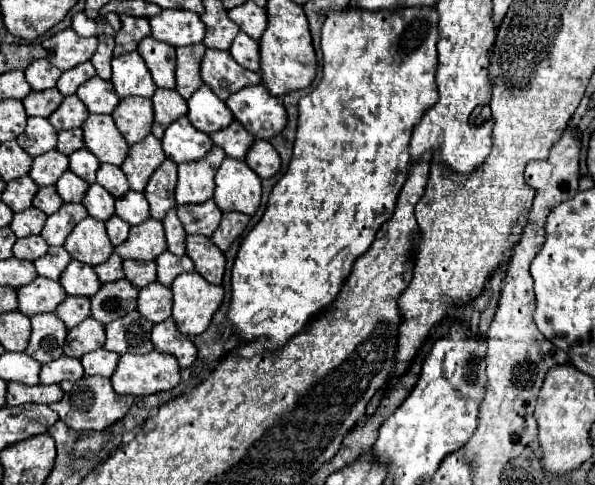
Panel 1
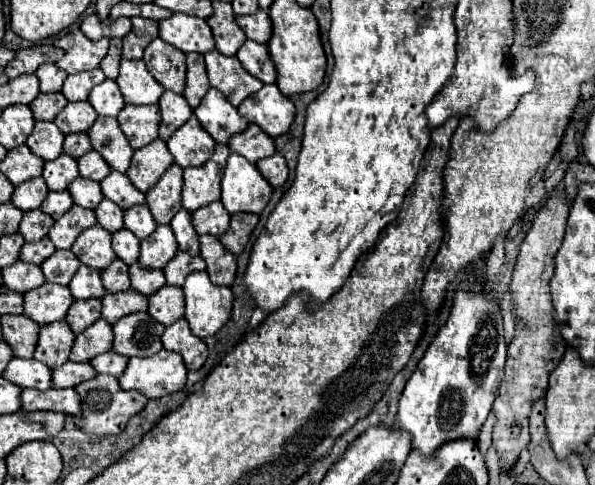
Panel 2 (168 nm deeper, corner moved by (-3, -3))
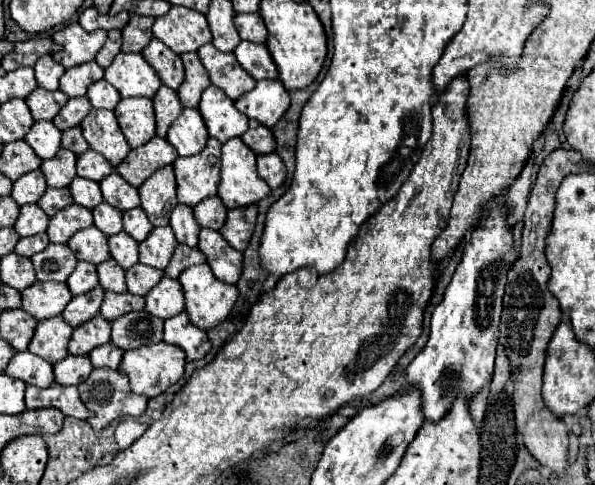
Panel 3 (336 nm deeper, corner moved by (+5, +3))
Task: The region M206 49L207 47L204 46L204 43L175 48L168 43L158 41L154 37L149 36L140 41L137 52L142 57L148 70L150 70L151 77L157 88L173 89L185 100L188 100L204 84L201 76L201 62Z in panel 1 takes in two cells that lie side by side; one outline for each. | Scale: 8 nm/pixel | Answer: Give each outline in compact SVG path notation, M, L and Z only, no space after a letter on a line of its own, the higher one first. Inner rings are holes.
M149 36L140 41L137 52L150 70L157 88L175 90L176 48Z
M204 43L176 48L175 91L185 100L190 99L195 91L198 91L200 86L204 84L201 76L201 62L206 49Z

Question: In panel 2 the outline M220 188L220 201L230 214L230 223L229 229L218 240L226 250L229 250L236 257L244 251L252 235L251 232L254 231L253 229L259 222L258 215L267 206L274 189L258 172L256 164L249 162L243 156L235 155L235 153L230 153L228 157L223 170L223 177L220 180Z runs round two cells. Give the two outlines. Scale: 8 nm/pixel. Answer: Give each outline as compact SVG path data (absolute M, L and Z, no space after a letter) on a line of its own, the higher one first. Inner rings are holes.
M235 153L228 157L220 188L220 201L230 215L261 214L274 192L271 184L258 172L256 164Z
M238 213L230 215L229 229L218 239L221 245L229 250L231 254L239 256L249 242L259 217L251 213Z

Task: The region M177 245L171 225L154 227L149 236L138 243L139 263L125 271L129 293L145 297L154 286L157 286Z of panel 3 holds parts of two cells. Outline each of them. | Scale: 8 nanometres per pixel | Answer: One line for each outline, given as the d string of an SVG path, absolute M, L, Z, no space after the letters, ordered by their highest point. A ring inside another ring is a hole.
M171 225L154 227L149 236L138 243L139 263L164 271L177 245Z
M137 263L125 271L126 285L129 293L145 297L147 293L159 284L164 271L157 270L147 264Z

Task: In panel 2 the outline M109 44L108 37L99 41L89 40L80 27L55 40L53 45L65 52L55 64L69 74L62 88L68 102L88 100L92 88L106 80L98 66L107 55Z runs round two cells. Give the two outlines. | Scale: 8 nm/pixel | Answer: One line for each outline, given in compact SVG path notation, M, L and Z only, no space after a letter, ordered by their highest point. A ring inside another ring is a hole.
M76 27L53 43L65 52L55 64L69 75L93 70L98 68L103 57L107 55L109 44L108 37L101 38L99 41L91 41L81 32L80 27Z
M100 68L70 74L63 83L62 94L68 102L88 100L92 88L104 80L106 80L106 76Z

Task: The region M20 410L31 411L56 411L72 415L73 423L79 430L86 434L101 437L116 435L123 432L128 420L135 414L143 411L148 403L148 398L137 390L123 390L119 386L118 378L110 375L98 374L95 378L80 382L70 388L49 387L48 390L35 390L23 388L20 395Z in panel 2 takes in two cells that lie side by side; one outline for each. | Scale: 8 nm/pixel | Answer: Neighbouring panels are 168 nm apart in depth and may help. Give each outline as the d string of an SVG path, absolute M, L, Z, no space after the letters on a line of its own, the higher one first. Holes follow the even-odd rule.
M98 374L95 378L80 382L74 386L74 390L80 397L81 412L80 415L72 416L73 423L79 430L97 437L120 434L128 420L143 411L148 403L148 398L137 390L121 389L118 378L110 375Z
M74 387L55 388L48 390L35 390L23 388L20 395L20 410L31 411L56 411L66 415L80 415L81 403Z

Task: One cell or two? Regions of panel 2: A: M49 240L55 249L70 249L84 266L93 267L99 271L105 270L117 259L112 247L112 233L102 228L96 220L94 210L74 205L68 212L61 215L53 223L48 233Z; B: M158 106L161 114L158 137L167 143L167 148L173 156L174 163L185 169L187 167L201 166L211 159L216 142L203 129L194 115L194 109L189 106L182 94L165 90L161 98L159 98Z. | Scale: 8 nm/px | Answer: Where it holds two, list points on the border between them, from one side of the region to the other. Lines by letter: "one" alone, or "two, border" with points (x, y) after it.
A: two, border (97, 223), (85, 229), (74, 240), (70, 248)
B: two, border (193, 115), (178, 128), (166, 142)

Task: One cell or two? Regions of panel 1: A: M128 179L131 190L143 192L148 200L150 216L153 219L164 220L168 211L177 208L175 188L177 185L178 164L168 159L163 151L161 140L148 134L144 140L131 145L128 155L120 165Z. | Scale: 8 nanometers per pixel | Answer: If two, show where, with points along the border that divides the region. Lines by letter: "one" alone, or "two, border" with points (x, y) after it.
A: two, border (167, 158), (153, 171), (143, 192)

